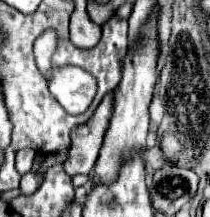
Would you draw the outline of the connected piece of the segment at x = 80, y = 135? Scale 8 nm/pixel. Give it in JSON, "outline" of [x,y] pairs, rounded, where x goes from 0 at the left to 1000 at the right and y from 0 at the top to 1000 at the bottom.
{"outline":[[[514,429],[486,456],[486,475],[467,484],[467,512],[438,530],[438,548],[419,548],[419,567],[343,594],[343,668],[305,742],[305,788],[333,816],[371,797],[410,797],[410,806],[438,797],[524,530],[533,530],[533,429]]]}

